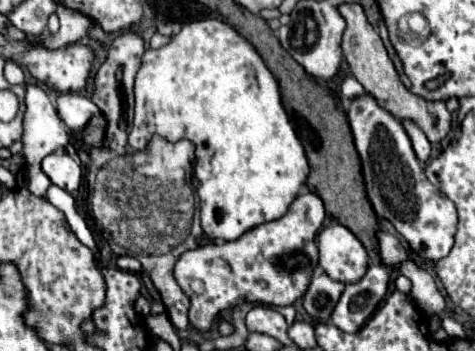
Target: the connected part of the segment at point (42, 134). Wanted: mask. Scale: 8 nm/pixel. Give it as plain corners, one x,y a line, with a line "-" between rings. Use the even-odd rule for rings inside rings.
28,83
26,85
26,113
24,113
24,135
22,135
22,141
24,141
24,151
22,155
26,157
26,167
28,167
28,175
30,175
30,185
28,189
38,195
38,197
44,197
46,195
46,189
52,185
50,179
42,173
40,169
40,161
54,153
56,149
62,149
68,145
70,141
70,133
66,131
66,127
62,125
50,97
46,95
44,89
40,89
38,85
34,83

